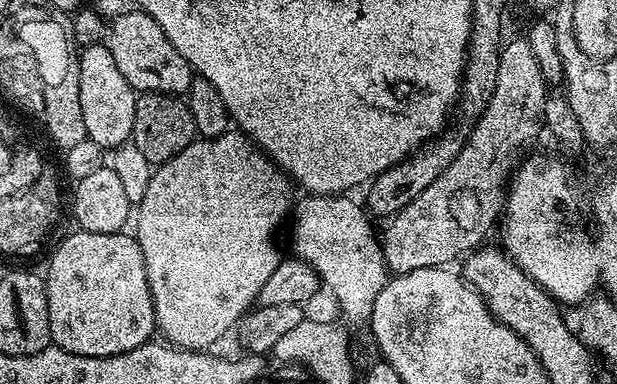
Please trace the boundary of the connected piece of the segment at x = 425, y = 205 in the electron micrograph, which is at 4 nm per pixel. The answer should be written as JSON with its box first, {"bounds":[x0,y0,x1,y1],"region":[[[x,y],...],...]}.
{"bounds":[382,38,550,274],"region":[[[527,38],[512,40],[503,45],[498,58],[498,78],[494,86],[494,94],[490,98],[488,107],[479,120],[472,125],[472,132],[467,142],[462,146],[458,158],[450,162],[450,166],[410,206],[398,210],[396,215],[387,221],[382,228],[382,247],[384,261],[389,273],[399,274],[410,270],[423,268],[439,268],[451,265],[451,260],[467,257],[485,243],[488,231],[497,227],[506,207],[506,185],[513,175],[514,169],[521,163],[525,155],[524,147],[532,144],[539,134],[540,128],[545,127],[544,111],[546,98],[550,95],[550,84],[544,80],[538,58],[534,56],[531,42]]]}

